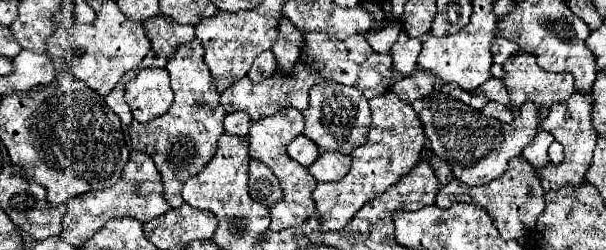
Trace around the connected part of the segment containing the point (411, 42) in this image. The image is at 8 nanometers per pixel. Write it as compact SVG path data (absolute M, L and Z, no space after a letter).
M400 32L398 42L390 50L390 54L394 58L394 68L404 74L414 72L420 48L422 48L422 42L418 38L410 38L406 32Z

